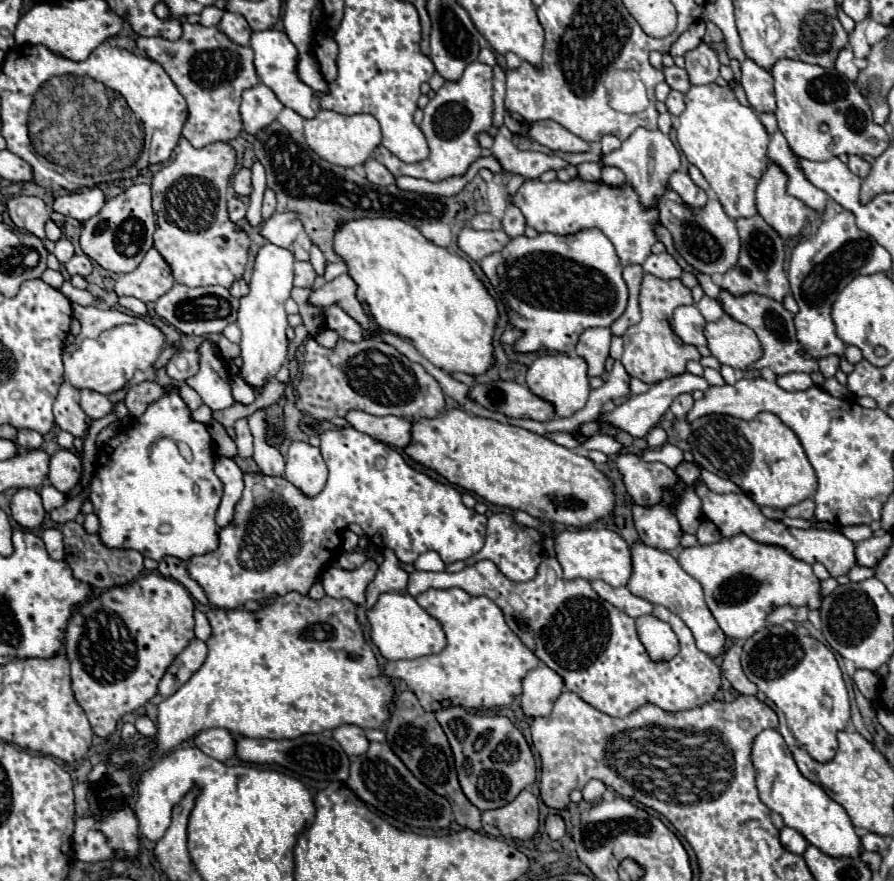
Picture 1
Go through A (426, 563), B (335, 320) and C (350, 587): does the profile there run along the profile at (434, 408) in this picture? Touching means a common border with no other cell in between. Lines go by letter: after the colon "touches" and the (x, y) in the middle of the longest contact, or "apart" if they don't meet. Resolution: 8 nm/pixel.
A: apart
B: touches (350, 340)
C: apart

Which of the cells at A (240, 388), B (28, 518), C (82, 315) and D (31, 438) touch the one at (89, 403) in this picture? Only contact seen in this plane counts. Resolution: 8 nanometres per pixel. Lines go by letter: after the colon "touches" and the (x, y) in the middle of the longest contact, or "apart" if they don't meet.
A: apart
B: apart
C: touches (94, 390)
D: apart

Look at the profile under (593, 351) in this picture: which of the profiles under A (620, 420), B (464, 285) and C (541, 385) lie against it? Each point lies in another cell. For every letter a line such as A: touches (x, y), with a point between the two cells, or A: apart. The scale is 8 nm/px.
A: apart
B: apart
C: touches (585, 362)

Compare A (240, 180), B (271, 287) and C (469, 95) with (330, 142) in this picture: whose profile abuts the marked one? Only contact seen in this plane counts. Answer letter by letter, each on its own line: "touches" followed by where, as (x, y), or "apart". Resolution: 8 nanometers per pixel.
A: apart
B: apart
C: touches (375, 148)

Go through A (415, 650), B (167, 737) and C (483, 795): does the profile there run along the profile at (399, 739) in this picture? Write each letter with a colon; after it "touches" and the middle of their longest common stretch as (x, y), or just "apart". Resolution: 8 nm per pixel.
A: apart
B: touches (390, 711)
C: touches (454, 764)

